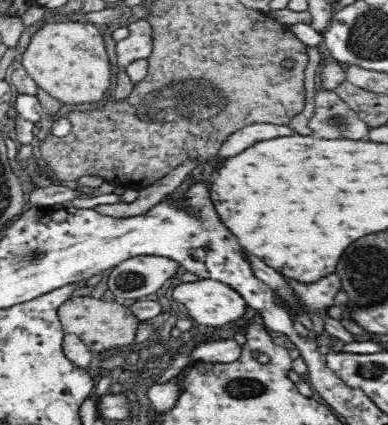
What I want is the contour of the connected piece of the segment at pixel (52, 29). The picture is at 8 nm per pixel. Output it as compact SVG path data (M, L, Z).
M43 22L29 38L22 53L22 66L37 86L57 98L64 107L99 100L111 84L103 37L98 26L90 22Z

